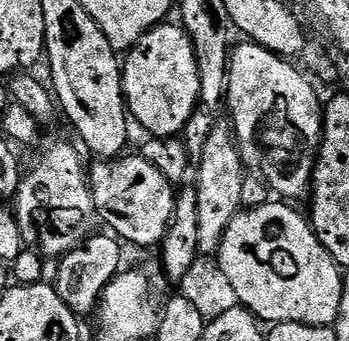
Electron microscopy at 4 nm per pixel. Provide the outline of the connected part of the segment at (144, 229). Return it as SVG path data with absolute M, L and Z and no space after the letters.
M128 153L123 157L96 161L93 164L93 167L91 164L87 168L86 174L88 188L92 190L92 200L96 206L96 215L104 218L121 240L124 238L126 242L133 243L136 247L152 247L155 243L156 246L163 244L164 235L168 231L168 226L172 224L172 214L176 208L177 192L174 190L174 184L161 171L154 169L154 165L150 165L150 161L146 161L140 153L136 155Z

